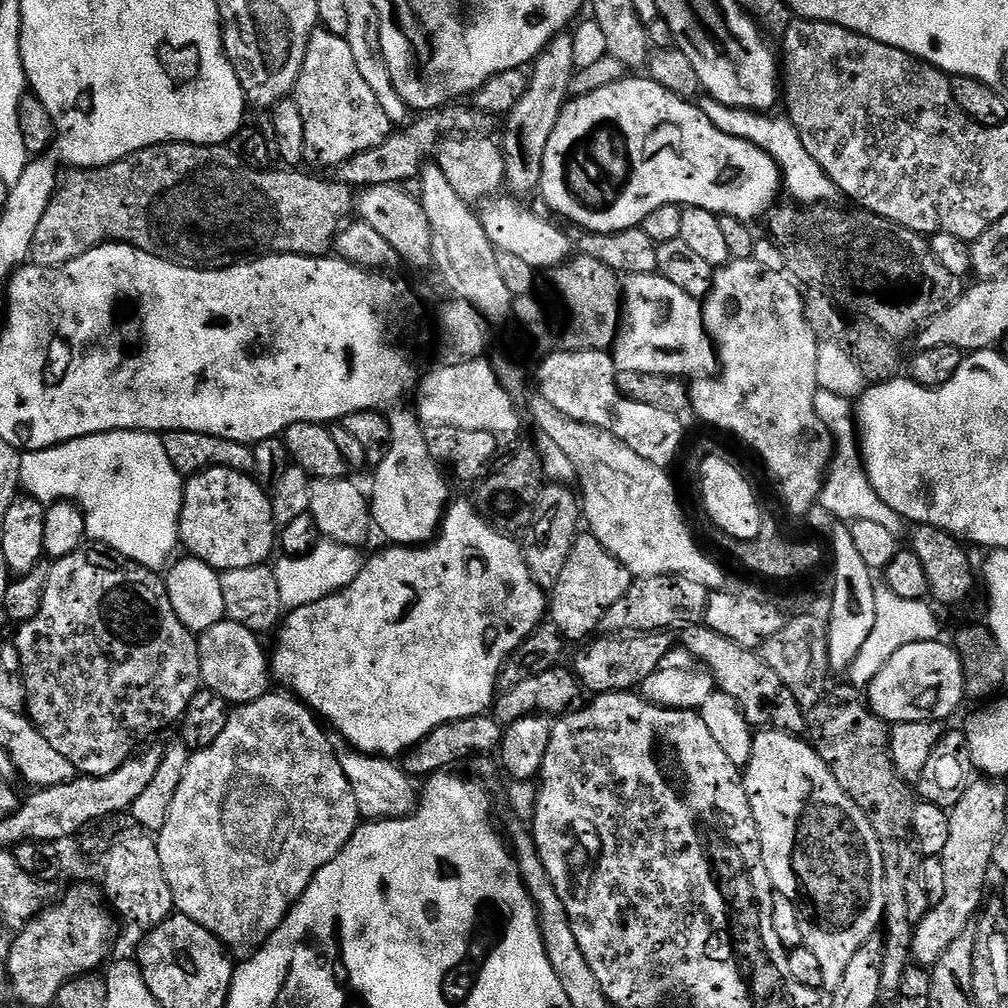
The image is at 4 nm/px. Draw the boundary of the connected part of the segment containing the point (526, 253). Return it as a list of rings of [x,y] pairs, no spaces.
[[[500,194],[495,198],[489,198],[483,201],[482,207],[479,209],[478,215],[482,226],[486,230],[486,238],[490,238],[490,242],[501,252],[506,254],[514,254],[518,258],[522,258],[525,262],[530,262],[530,266],[537,270],[551,270],[557,264],[565,263],[569,259],[568,244],[570,248],[570,236],[563,232],[560,228],[555,228],[548,220],[543,220],[540,216],[535,216],[528,208],[523,208],[523,203],[517,202],[511,195]]]

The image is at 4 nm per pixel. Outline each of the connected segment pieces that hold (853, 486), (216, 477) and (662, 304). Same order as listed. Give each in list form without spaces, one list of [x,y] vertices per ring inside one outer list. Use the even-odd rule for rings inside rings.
[[[817,391],[816,412],[823,424],[830,426],[830,432],[834,437],[834,455],[824,478],[824,488],[820,491],[819,507],[824,507],[836,522],[879,522],[884,529],[890,530],[890,534],[899,537],[906,527],[906,521],[903,516],[890,510],[890,506],[886,506],[882,498],[878,498],[874,486],[864,473],[858,436],[854,431],[854,408],[849,397]]]
[[[208,468],[187,477],[180,511],[180,544],[189,557],[206,562],[219,573],[265,563],[278,544],[271,495],[251,475],[225,468]]]
[[[655,274],[623,277],[622,315],[610,355],[617,372],[638,370],[677,378],[708,378],[718,368],[718,349],[704,329],[701,301]]]

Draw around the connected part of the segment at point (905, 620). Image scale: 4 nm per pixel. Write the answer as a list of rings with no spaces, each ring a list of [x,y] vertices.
[[[887,586],[877,587],[874,602],[874,630],[870,638],[866,638],[862,650],[858,650],[858,658],[854,658],[854,662],[848,667],[847,683],[854,688],[867,689],[878,674],[878,670],[882,670],[882,666],[886,666],[886,662],[890,662],[890,658],[894,658],[894,654],[902,650],[902,646],[910,646],[914,642],[940,640],[942,636],[940,624],[936,621],[931,607],[933,608],[933,605],[924,600],[898,598],[898,594],[891,592]]]

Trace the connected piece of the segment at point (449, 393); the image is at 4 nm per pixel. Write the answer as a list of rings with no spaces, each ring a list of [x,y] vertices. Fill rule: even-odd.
[[[481,358],[461,364],[441,363],[433,372],[423,373],[414,392],[414,411],[424,426],[458,426],[458,430],[486,430],[503,434],[520,428],[513,393],[504,387],[496,369]]]

